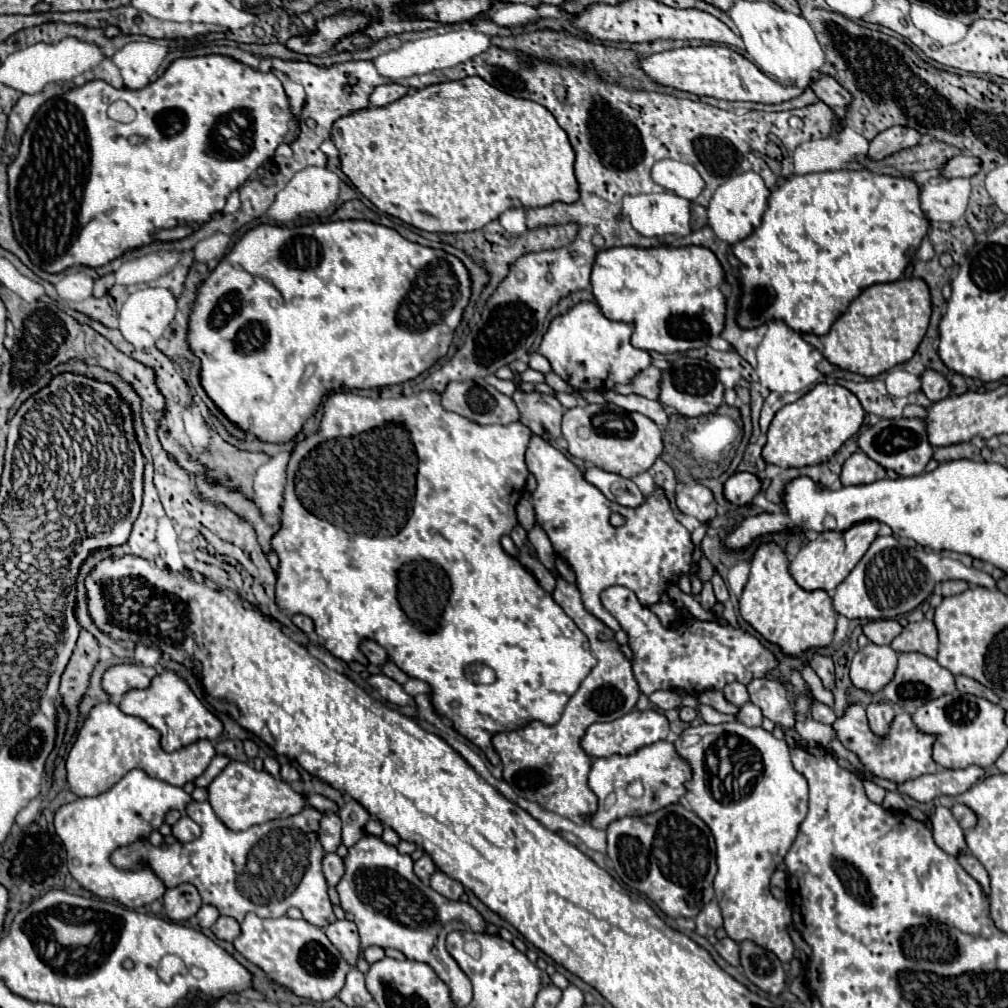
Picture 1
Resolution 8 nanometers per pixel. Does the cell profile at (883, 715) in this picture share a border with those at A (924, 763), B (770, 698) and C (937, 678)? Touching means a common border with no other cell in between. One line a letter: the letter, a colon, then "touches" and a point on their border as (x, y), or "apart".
A: touches (870, 726)
B: apart
C: touches (890, 702)

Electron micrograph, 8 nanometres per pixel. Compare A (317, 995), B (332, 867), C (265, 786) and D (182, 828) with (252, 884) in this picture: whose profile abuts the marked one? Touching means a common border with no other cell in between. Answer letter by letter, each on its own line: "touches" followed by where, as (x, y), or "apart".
A: touches (260, 916)
B: touches (322, 870)
C: touches (251, 825)
D: touches (197, 824)

